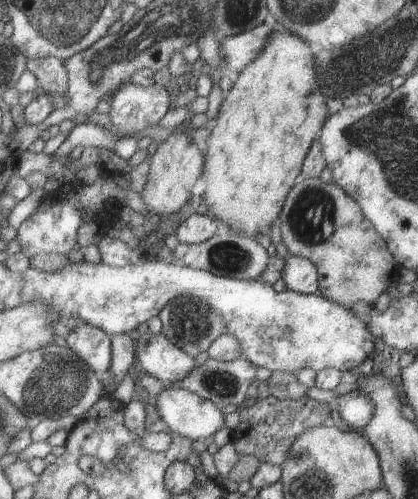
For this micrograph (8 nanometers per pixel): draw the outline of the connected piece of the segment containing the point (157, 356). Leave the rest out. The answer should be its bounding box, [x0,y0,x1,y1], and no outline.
[136,332,197,384]

